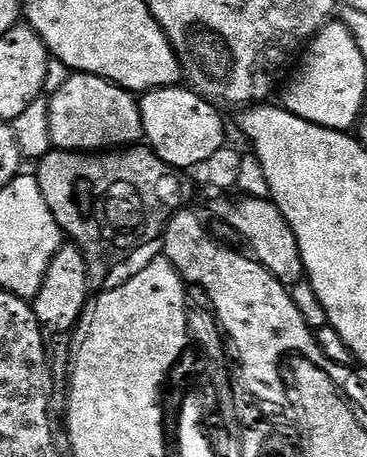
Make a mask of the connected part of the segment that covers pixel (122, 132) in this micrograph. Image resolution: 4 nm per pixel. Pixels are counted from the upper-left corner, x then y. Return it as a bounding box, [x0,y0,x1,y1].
[48,72,145,152]

